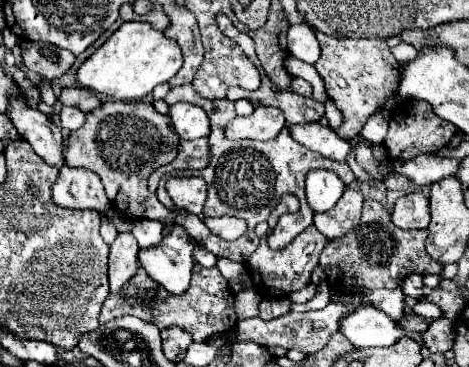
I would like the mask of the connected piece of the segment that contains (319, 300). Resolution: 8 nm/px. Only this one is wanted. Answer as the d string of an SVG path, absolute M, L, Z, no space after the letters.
M321 281L319 287L317 287L315 297L313 297L311 301L303 303L303 305L293 303L293 305L291 305L291 311L313 311L313 309L323 309L329 301L331 301L331 299L329 299L329 285L327 285L325 281Z

